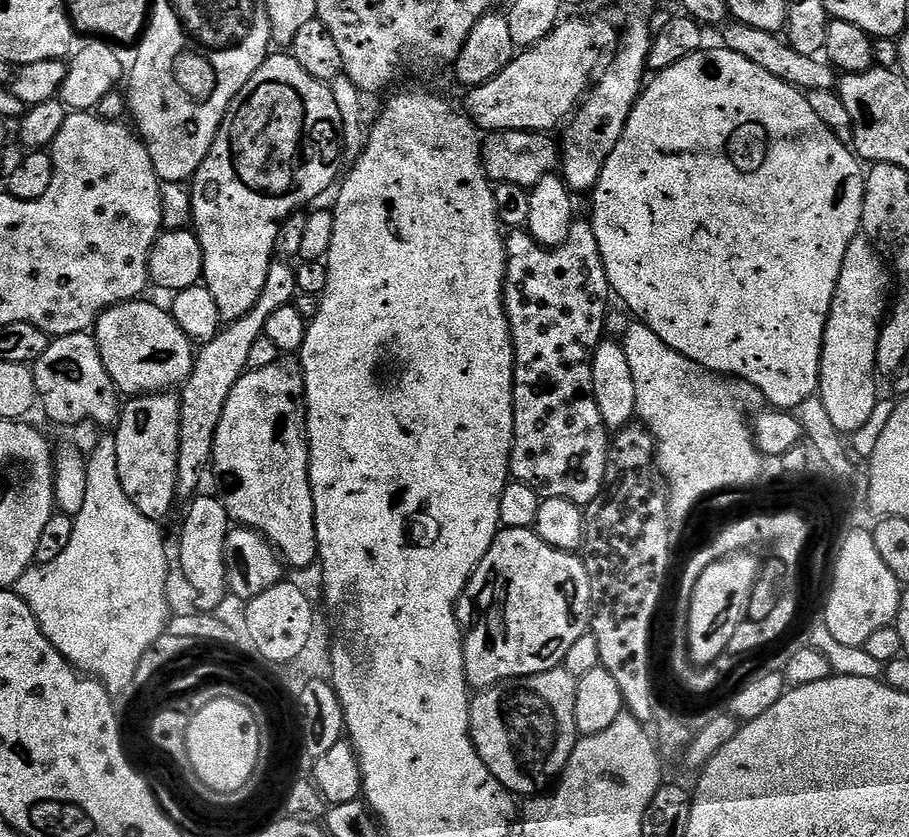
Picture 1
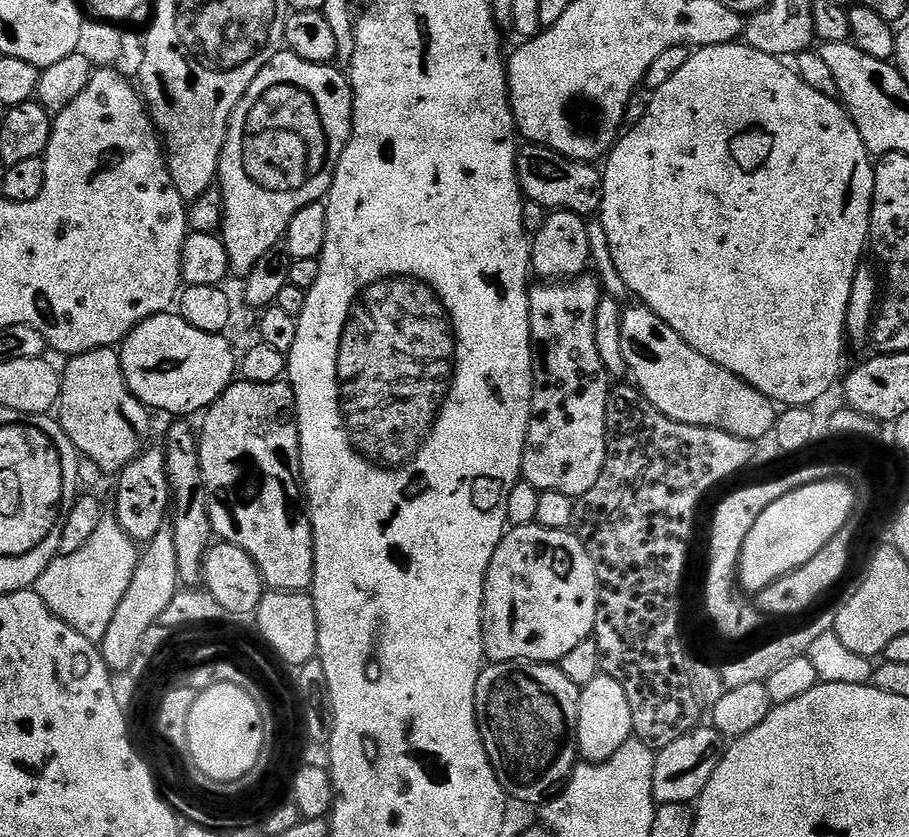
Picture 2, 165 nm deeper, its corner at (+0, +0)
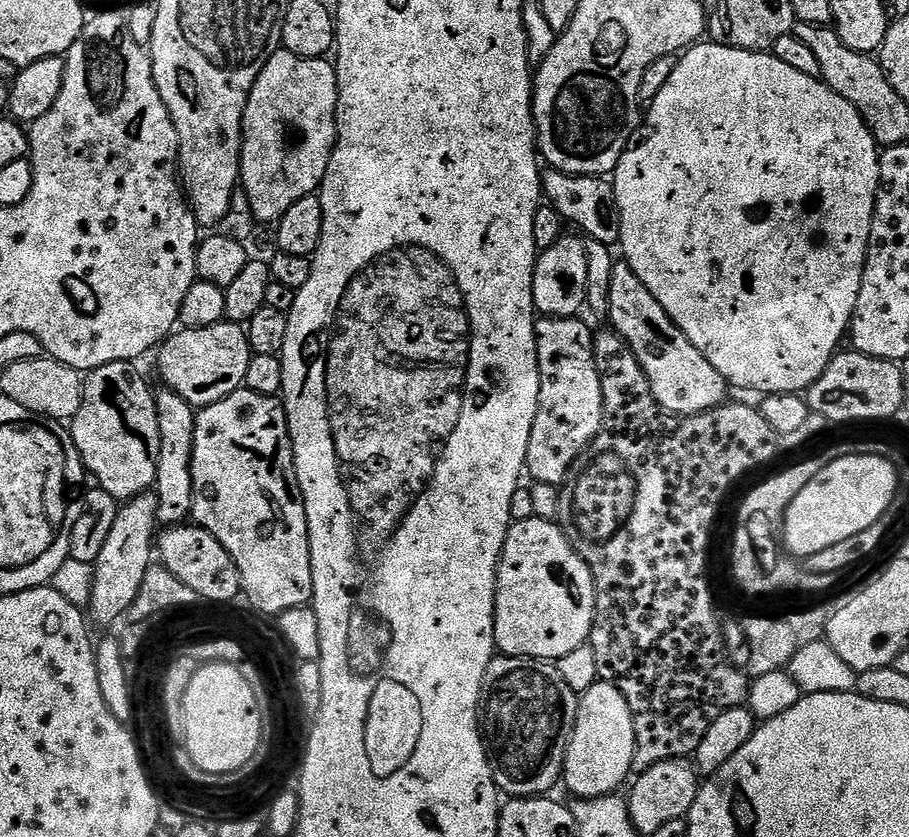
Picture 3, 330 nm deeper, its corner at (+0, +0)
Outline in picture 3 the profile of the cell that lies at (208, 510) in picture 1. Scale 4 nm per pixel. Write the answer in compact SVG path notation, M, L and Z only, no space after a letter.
M171 390L155 393L160 431L160 453L154 495L158 502L156 523L160 526L183 524L191 517L194 506L194 478L192 477L192 455L194 454L194 430L196 412L191 404Z

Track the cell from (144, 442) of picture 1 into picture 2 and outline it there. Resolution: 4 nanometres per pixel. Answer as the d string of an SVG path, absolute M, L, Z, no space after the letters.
M149 447L140 453L119 473L120 489L116 492L116 522L126 530L126 534L137 542L147 542L154 538L166 524L172 504L172 489L168 487L168 467L164 457L165 449Z

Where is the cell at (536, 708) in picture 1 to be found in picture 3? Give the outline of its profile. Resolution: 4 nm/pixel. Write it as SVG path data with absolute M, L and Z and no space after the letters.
M503 654L493 658L486 670L482 693L482 735L492 761L492 777L505 797L542 796L561 783L568 739L576 725L577 703L578 694L562 682L562 674L558 674L555 663Z

